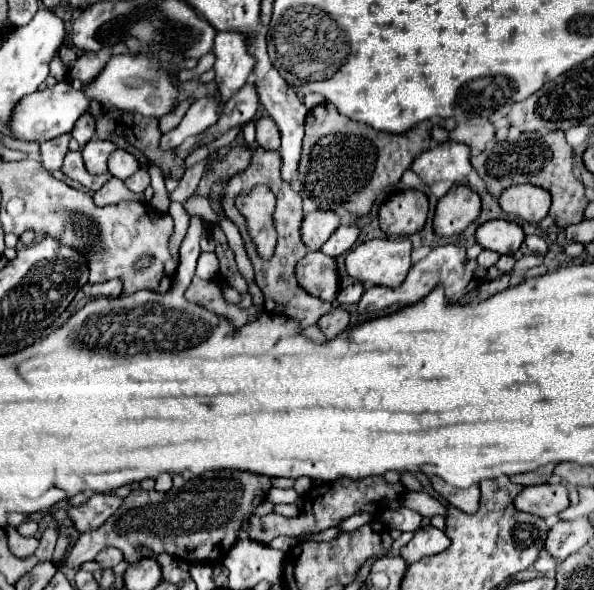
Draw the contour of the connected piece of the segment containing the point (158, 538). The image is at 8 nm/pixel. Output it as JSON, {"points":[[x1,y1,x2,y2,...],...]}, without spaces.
{"points":[[242,473,240,485,238,477,196,477,186,481,182,489,170,489,168,493,136,489,122,501,122,517,118,511,100,529,78,537,62,561,62,569,78,569,82,563,94,561,104,547,118,547,128,563,142,559,140,547,150,549,154,555,176,555,176,559,188,563,218,563,236,543,242,521,252,515,254,499,268,493,270,481,254,473]]}

